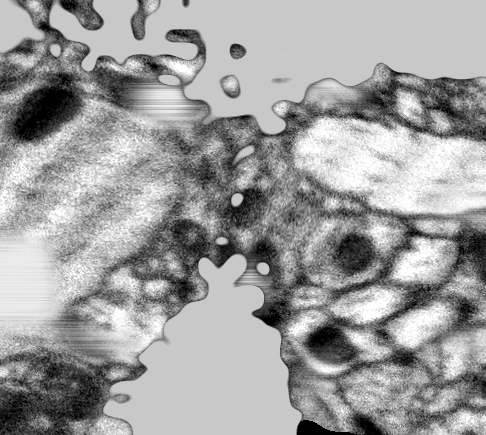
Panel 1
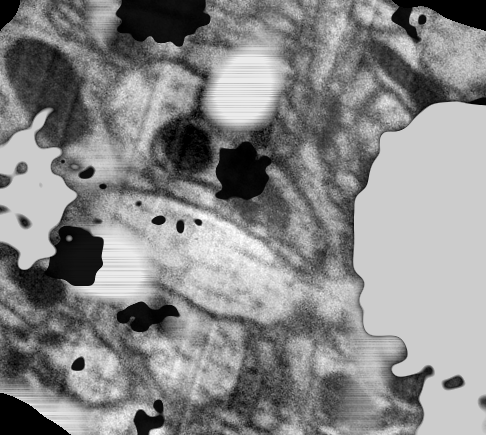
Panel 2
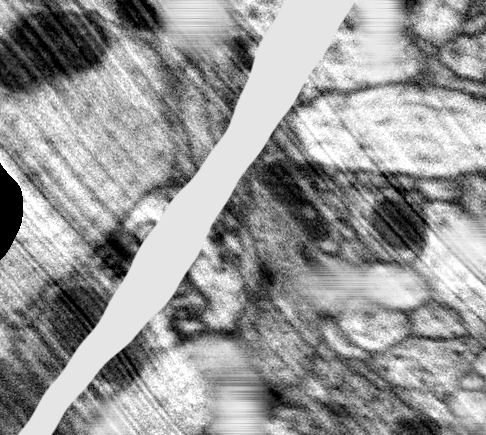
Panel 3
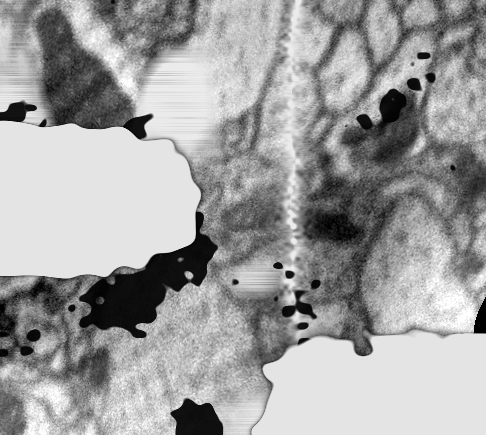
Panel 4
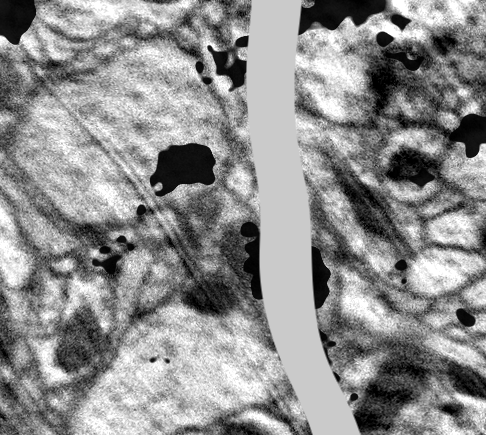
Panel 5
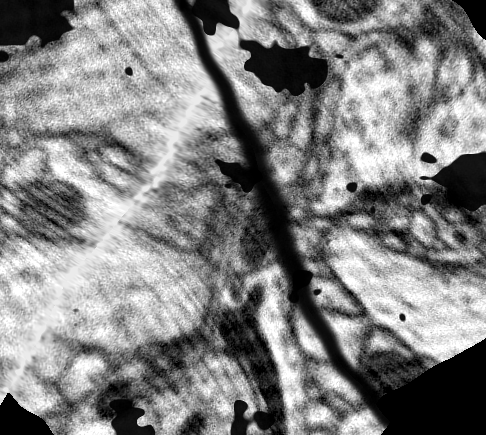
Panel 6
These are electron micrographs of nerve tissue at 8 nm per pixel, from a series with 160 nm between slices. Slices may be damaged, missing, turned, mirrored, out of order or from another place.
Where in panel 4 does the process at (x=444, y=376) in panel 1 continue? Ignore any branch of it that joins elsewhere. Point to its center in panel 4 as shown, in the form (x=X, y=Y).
(x=421, y=10)

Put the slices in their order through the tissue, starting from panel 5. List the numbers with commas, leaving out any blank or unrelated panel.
5, 6, 4, 1, 3, 2

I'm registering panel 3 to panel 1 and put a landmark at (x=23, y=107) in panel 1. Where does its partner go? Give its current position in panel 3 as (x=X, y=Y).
(x=61, y=24)

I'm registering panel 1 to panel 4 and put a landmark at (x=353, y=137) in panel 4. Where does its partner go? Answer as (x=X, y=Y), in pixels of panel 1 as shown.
(x=327, y=317)

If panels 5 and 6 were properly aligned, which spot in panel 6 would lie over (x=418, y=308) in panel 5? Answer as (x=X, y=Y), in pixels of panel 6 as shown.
(x=302, y=356)

